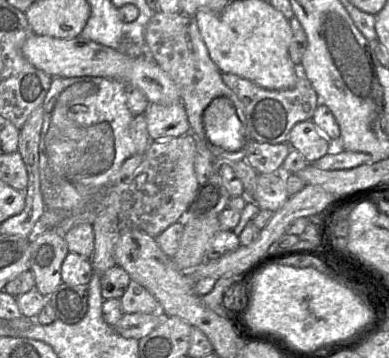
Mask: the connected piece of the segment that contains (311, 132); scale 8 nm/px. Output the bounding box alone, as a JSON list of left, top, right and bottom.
[286,120,345,163]

